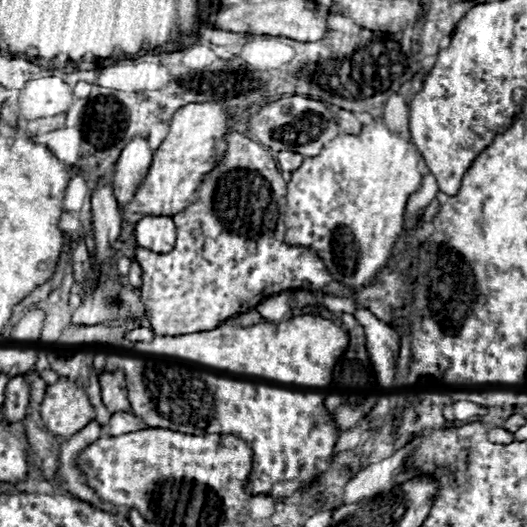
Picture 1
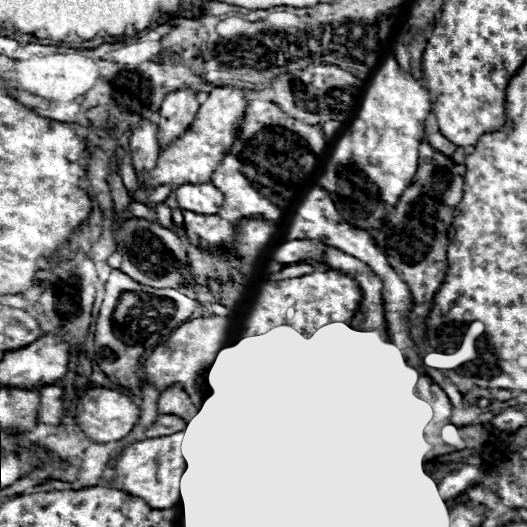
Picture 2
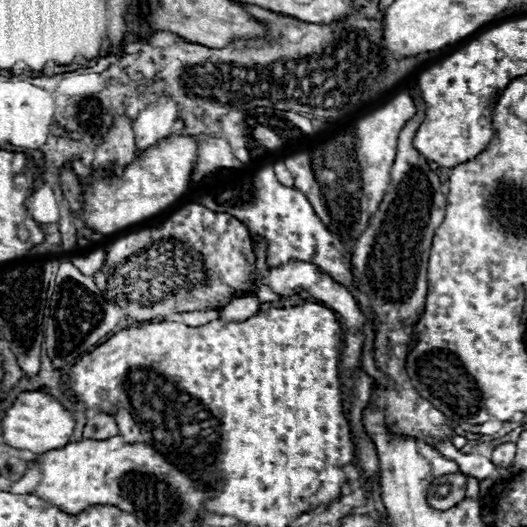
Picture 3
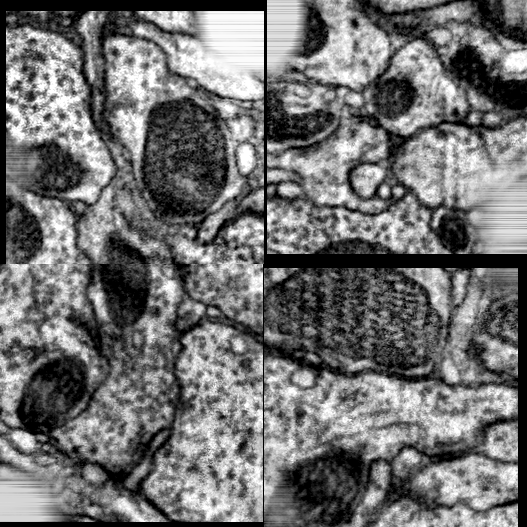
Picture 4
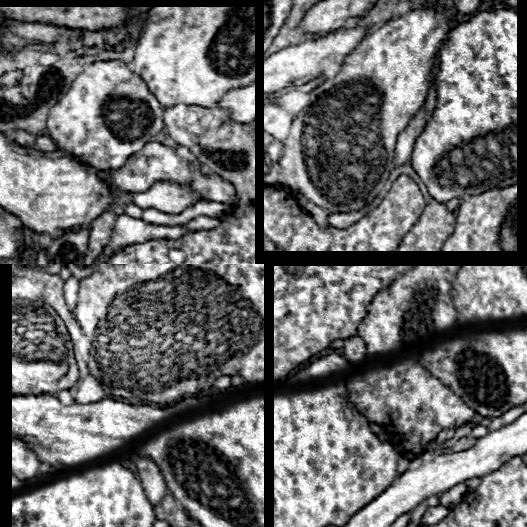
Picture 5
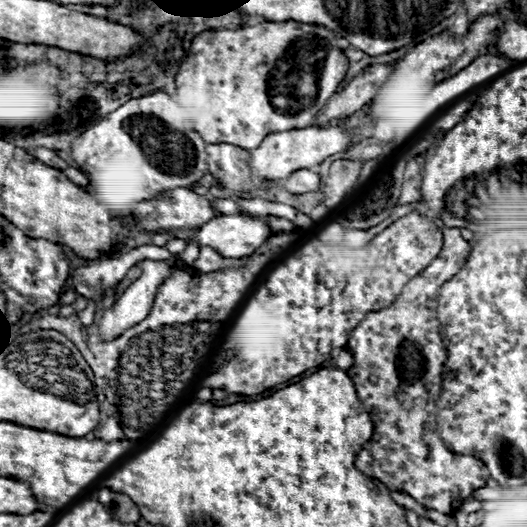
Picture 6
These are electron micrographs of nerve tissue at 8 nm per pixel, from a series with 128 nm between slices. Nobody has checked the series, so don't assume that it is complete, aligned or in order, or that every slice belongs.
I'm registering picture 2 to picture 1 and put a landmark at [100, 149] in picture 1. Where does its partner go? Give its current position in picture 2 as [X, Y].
[139, 121]

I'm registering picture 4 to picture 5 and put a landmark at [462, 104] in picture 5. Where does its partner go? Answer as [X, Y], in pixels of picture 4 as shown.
[65, 112]

